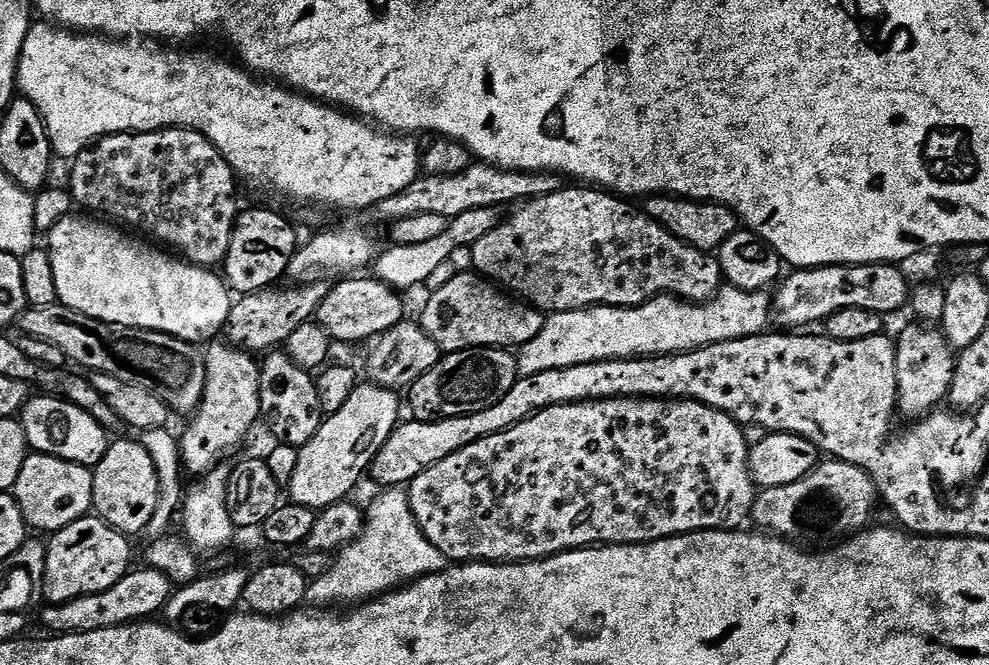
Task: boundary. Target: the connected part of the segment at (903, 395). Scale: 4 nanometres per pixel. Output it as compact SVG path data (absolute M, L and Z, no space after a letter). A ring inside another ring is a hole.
M911 322L900 332L900 337L895 337L896 345L896 377L898 378L898 394L896 402L901 417L905 416L908 422L923 420L929 412L939 409L944 399L949 399L952 383L954 382L954 370L956 369L956 356L954 348L948 345L949 337L939 327L925 326L919 322Z

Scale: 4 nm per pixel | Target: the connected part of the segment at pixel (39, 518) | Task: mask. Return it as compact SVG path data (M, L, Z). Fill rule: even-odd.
M29 454L16 479L14 495L29 529L51 534L70 526L78 518L89 515L92 507L91 467L75 464L57 456Z

